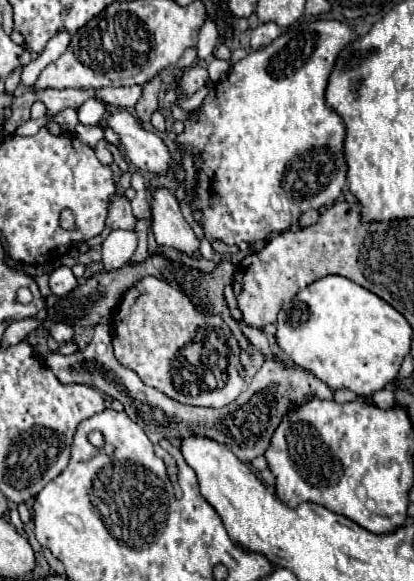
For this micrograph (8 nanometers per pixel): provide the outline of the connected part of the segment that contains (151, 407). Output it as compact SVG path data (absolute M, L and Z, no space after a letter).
M240 320L240 326L242 326L244 336L250 340L252 348L264 358L264 364L258 370L258 374L252 378L252 384L238 396L238 400L234 400L226 408L186 406L186 404L180 404L180 402L168 398L158 388L146 386L134 370L122 366L116 360L110 324L98 324L94 328L96 332L94 332L92 342L84 350L80 350L72 356L48 352L44 360L46 360L46 366L52 370L52 374L62 384L84 384L84 386L90 386L102 394L108 394L114 400L120 400L126 416L132 422L136 422L154 444L162 438L178 440L182 436L200 434L200 436L210 436L212 440L226 444L240 460L252 462L256 456L266 452L276 428L280 426L280 420L288 414L288 410L292 410L296 406L304 406L314 396L320 400L334 400L334 392L322 380L318 380L304 368L290 364L286 358L274 360L268 338L260 328L248 326L242 320Z

